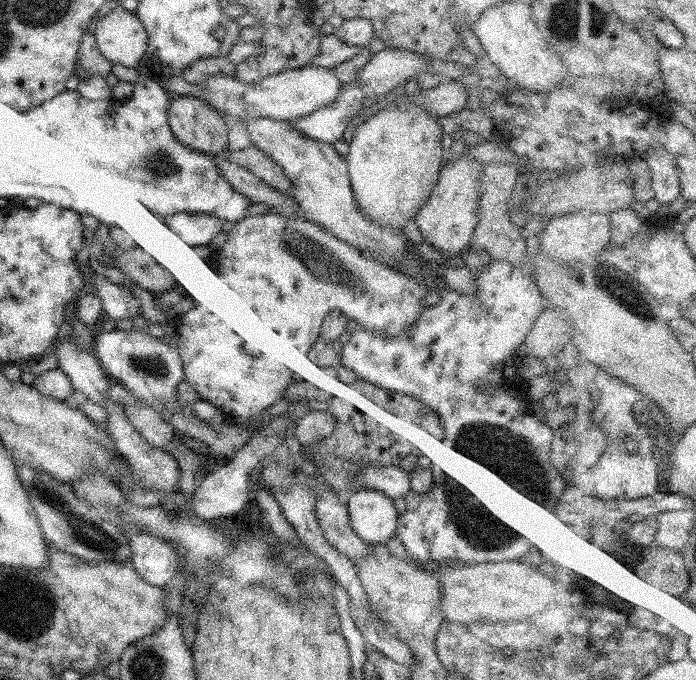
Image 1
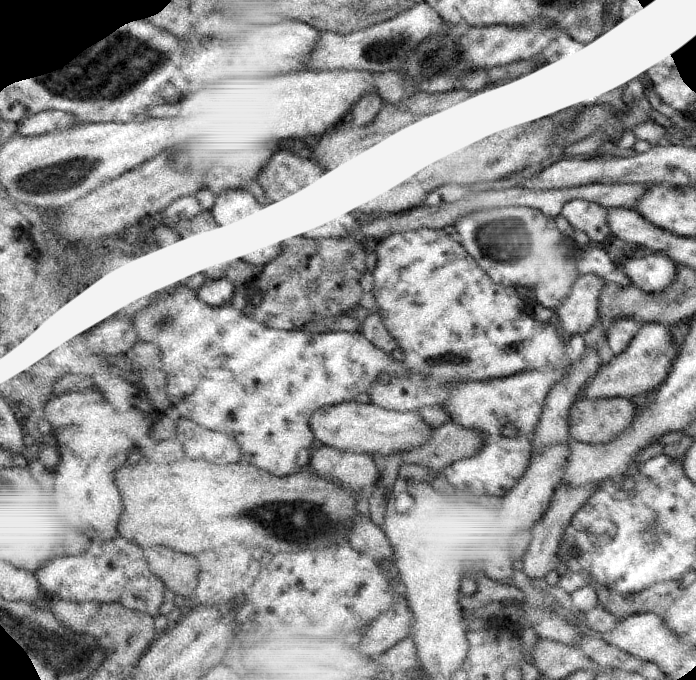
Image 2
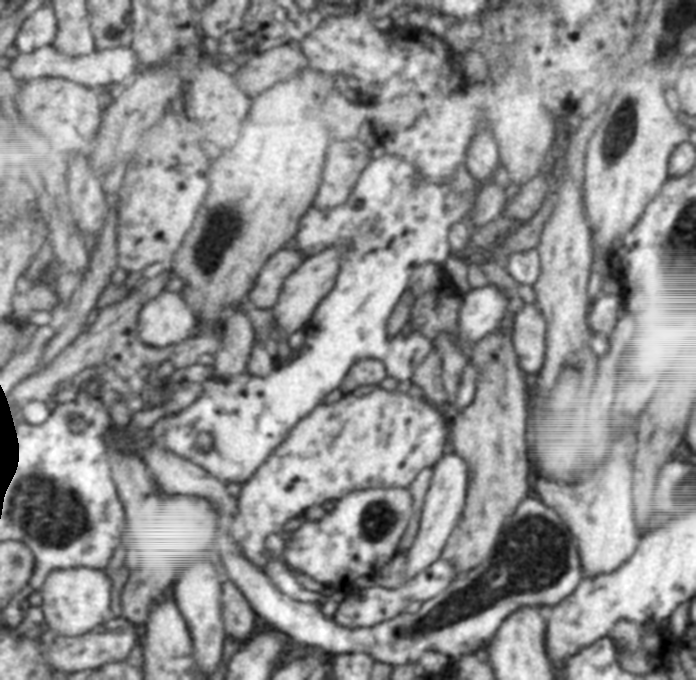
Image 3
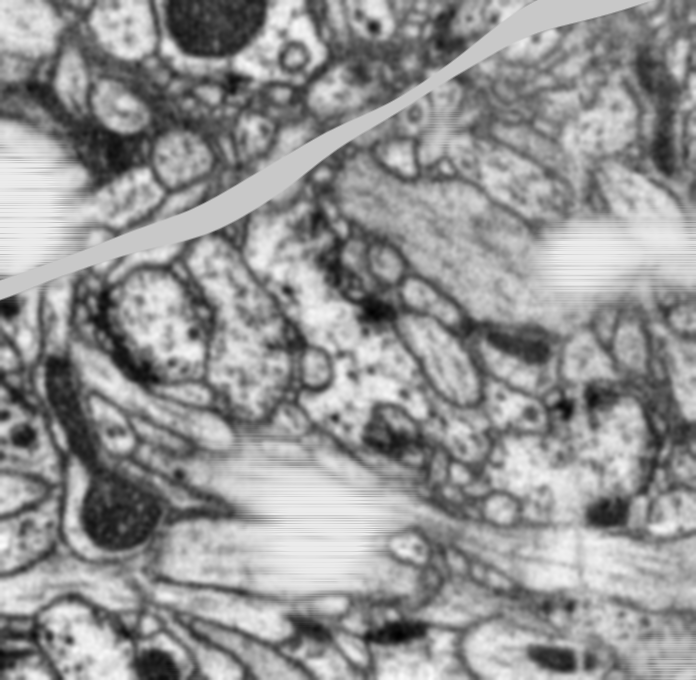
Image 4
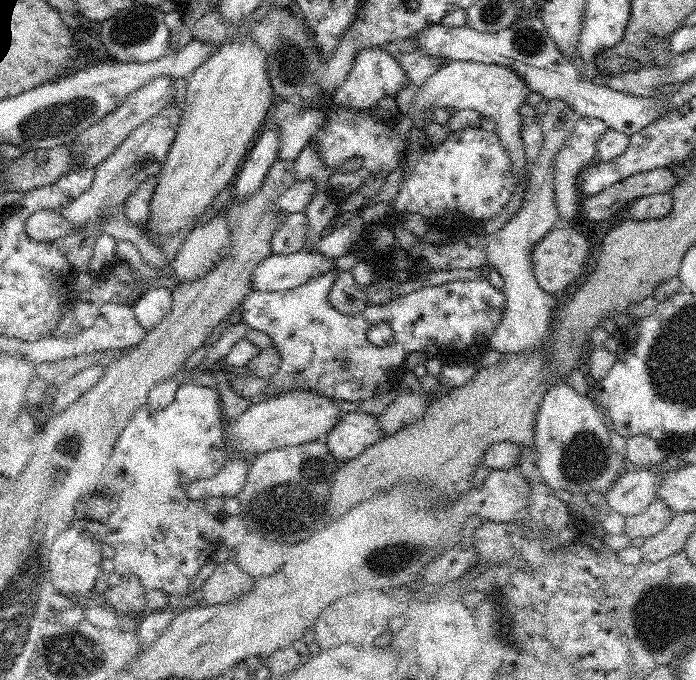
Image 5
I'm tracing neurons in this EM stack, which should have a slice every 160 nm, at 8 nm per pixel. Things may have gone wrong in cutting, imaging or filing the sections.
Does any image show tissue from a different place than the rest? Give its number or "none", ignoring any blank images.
none

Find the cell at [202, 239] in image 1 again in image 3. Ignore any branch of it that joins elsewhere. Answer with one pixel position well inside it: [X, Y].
[287, 583]

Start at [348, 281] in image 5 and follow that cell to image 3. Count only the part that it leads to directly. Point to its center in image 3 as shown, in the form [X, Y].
[366, 372]

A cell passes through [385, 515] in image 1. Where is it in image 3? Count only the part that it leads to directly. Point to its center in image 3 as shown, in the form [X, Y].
[482, 310]

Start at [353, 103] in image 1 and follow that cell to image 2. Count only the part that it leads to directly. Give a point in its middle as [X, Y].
[553, 427]

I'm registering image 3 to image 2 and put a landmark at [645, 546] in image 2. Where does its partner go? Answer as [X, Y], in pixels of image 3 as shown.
[39, 504]

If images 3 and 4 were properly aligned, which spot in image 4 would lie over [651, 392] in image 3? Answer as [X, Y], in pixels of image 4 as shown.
[266, 645]

